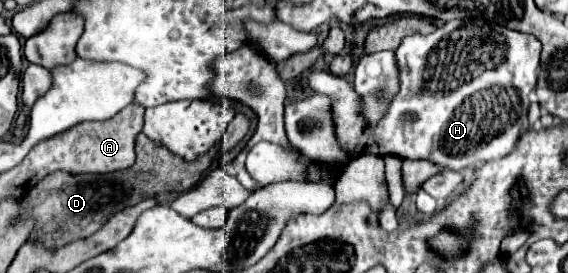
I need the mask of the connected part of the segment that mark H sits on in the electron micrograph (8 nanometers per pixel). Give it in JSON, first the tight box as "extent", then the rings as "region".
{"extent":[306,19,542,171],"region":[[[474,19],[450,21],[430,35],[404,37],[400,47],[394,51],[398,57],[400,89],[378,123],[370,123],[362,117],[362,99],[346,81],[346,77],[314,69],[308,73],[306,83],[312,91],[332,99],[334,137],[338,139],[338,145],[350,155],[350,159],[366,153],[380,157],[394,155],[400,159],[426,159],[442,169],[462,171],[478,163],[502,159],[514,149],[518,135],[528,129],[528,95],[538,81],[540,51],[542,43],[534,35],[512,31],[500,25],[478,27]]]}

